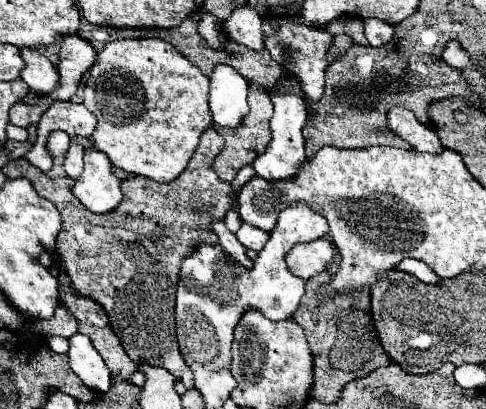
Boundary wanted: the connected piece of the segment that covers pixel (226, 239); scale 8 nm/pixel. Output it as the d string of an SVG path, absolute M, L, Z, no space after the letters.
M215 219L211 221L211 229L215 231L215 235L219 237L219 245L231 255L235 257L237 263L241 263L243 267L253 267L253 261L247 259L245 255L245 247L239 243L239 239L225 227L225 221L223 219Z

